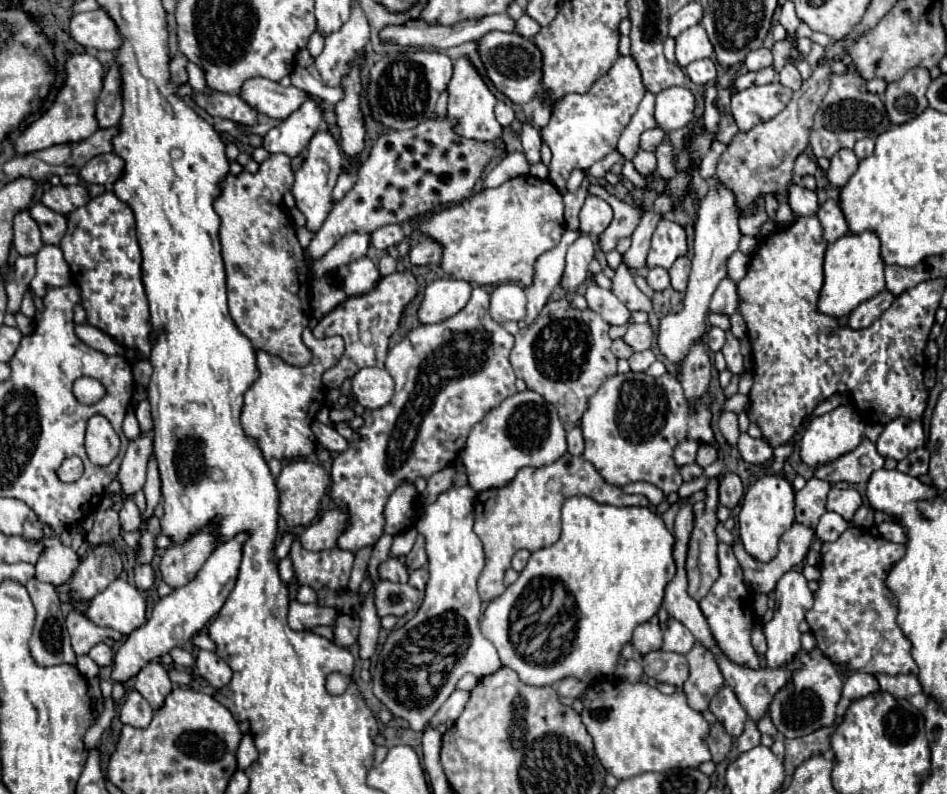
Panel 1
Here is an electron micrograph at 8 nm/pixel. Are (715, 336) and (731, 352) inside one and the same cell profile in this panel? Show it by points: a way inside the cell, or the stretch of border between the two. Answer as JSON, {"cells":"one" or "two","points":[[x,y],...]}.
{"cells":"two","points":[[720,352],[720,350],[724,347],[726,341],[725,331]]}

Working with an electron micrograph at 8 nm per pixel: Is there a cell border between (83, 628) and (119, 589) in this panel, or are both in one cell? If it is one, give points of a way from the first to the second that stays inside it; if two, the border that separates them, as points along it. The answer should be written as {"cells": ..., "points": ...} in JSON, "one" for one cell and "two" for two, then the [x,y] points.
{"cells":"two","points":[[85,616],[89,621],[93,621],[98,626],[110,627],[115,631],[119,631],[124,636]]}

